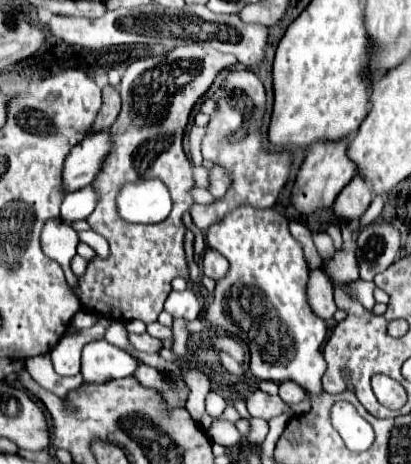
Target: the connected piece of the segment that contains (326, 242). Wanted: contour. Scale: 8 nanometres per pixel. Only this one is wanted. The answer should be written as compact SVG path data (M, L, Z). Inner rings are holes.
M315 233L315 239L319 239L319 243L315 241L315 245L321 255L321 269L325 271L325 261L329 257L329 249L333 249L333 243L331 243L331 237L327 237L327 233Z

